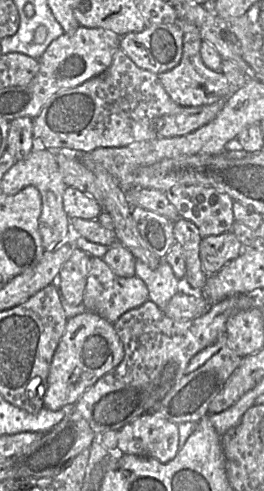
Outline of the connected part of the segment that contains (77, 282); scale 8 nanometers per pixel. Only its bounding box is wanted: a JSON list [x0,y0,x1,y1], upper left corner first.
[56,248,91,306]

